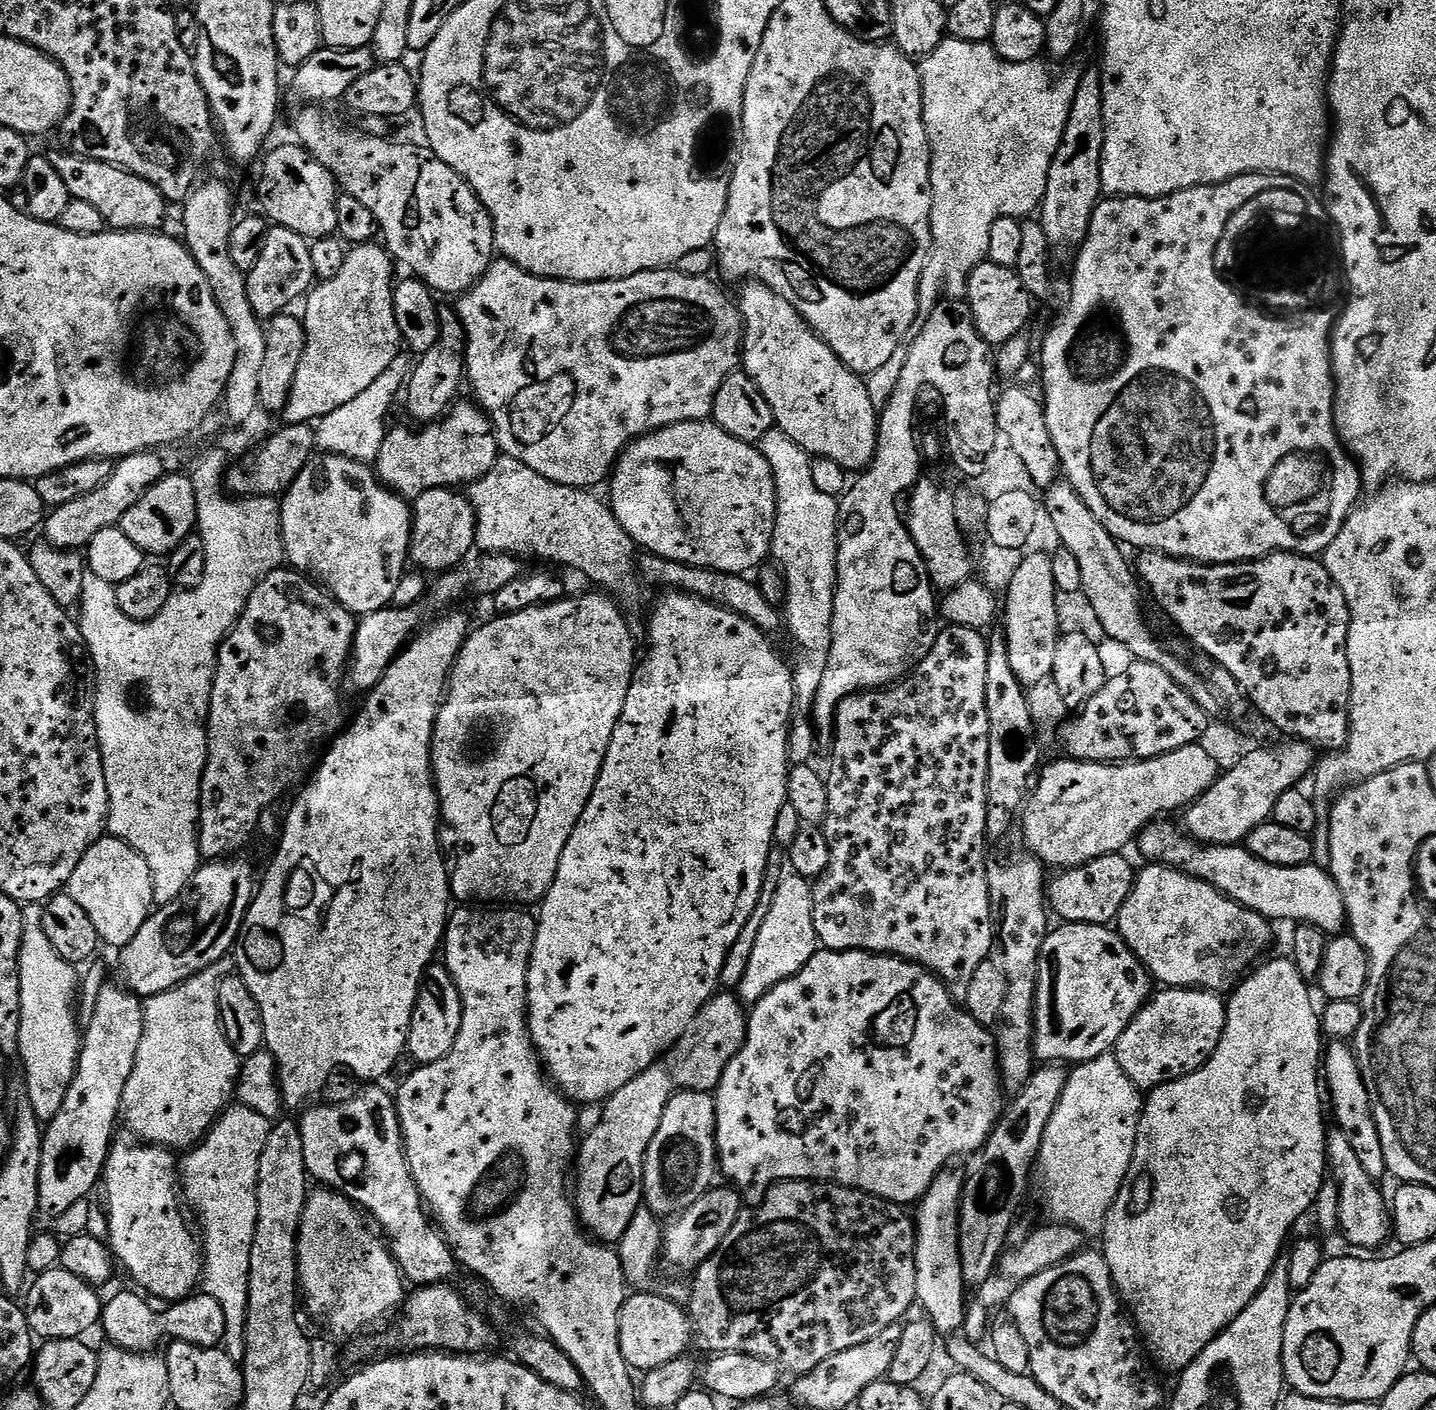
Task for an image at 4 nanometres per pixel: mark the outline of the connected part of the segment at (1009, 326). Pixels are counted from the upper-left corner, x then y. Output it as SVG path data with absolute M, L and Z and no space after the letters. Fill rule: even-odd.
M985 262L968 275L966 303L977 335L990 346L1002 346L1024 330L1023 327L1032 316L1034 297L1028 293L1026 286L1022 286L1022 278L1015 268Z

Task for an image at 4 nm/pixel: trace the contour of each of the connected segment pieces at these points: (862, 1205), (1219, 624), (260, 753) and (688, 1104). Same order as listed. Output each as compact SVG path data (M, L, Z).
M786 1180L769 1188L761 1204L741 1211L740 1216L734 1222L734 1226L730 1230L730 1234L726 1234L722 1246L705 1264L695 1269L694 1277L695 1276L696 1281L692 1284L692 1297L689 1298L688 1304L686 1303L686 1311L691 1319L695 1335L698 1337L698 1340L701 1340L701 1342L709 1348L709 1353L719 1354L722 1352L733 1352L734 1354L746 1354L754 1358L762 1358L766 1362L775 1364L777 1368L783 1370L785 1373L796 1372L795 1375L801 1377L808 1372L814 1371L822 1362L826 1362L826 1358L834 1358L834 1354L842 1354L844 1350L851 1350L854 1346L862 1346L864 1342L870 1342L872 1338L878 1338L878 1334L882 1334L882 1330L886 1330L895 1324L900 1324L901 1321L903 1321L903 1316L911 1310L912 1304L914 1308L914 1305L917 1303L916 1287L918 1286L918 1266L916 1265L916 1221L910 1215L907 1207L899 1204L892 1204L889 1200L883 1200L869 1192L859 1192L856 1188L843 1188L840 1184L830 1184L827 1182Z
M1162 552L1139 553L1140 561L1135 561L1134 571L1139 583L1152 591L1161 610L1176 623L1176 628L1196 648L1201 648L1213 661L1213 665L1230 670L1245 696L1252 702L1252 707L1272 723L1277 733L1285 732L1285 737L1303 740L1320 750L1341 750L1348 745L1348 737L1352 735L1352 671L1348 657L1348 631L1350 630L1350 610L1342 590L1330 578L1326 566L1311 556L1295 556L1293 552L1273 552L1260 560L1249 560L1247 564L1197 564L1191 560L1178 560L1174 556L1166 556Z
M295 570L284 571L271 572L252 591L252 596L248 600L243 614L240 615L240 621L228 633L227 640L220 647L216 681L212 684L212 706L208 711L208 767L206 778L200 787L200 851L208 858L235 857L239 853L236 851L251 838L252 831L259 826L260 815L275 800L282 799L304 775L307 777L313 771L318 760L318 753L345 727L344 708L340 705L340 683L345 683L346 680L346 669L350 664L352 643L356 637L357 617L309 577Z
M681 1090L670 1098L662 1114L662 1126L644 1155L644 1204L656 1217L675 1218L707 1194L715 1176L718 1176L715 1099L706 1092Z

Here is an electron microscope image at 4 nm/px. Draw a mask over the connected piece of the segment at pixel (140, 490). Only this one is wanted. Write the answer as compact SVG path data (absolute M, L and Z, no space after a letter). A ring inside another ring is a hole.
M156 450L136 452L133 456L125 456L113 467L111 478L101 488L74 502L51 509L42 525L42 532L48 535L45 536L47 543L53 544L55 548L63 548L65 550L84 550L87 549L88 544L99 532L107 528L117 527L120 519L126 514L126 510L130 510L130 506L137 504L154 485L164 479L166 469L164 469L164 460L160 456L163 455Z

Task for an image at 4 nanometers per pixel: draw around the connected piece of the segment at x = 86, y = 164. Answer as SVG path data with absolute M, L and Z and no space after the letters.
M67 150L51 153L50 159L54 170L58 170L62 182L66 182L66 190L70 190L73 200L90 202L102 213L107 227L122 232L138 232L156 230L161 227L170 208L169 201L146 178L135 176L125 168L119 168L106 162L91 160L85 156L75 156Z

